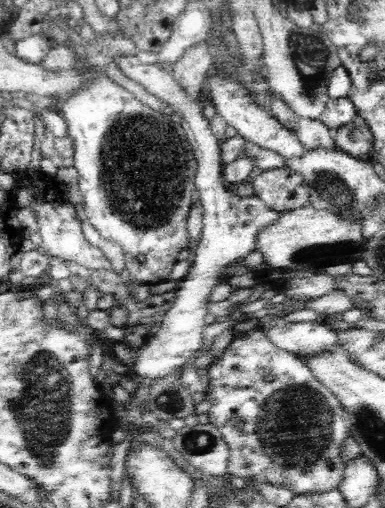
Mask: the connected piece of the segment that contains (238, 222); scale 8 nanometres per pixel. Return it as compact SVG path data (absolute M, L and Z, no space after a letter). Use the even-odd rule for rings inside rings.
M134 55L114 56L113 61L132 81L143 85L152 95L166 103L169 112L177 113L181 117L181 126L197 160L195 185L198 185L198 192L202 197L204 227L197 248L191 255L188 275L178 283L175 290L176 299L163 317L156 335L142 349L135 352L137 357L132 364L132 375L154 380L178 371L185 363L190 362L197 350L202 350L203 344L206 343L202 340L202 331L206 327L205 317L211 290L231 274L240 259L256 250L254 239L257 231L276 221L283 213L276 212L254 196L239 197L237 193L225 187L223 177L216 175L221 173L224 167L221 157L222 143L212 132L210 120L204 116L201 105L180 88L171 72L160 68L157 63L144 64Z

